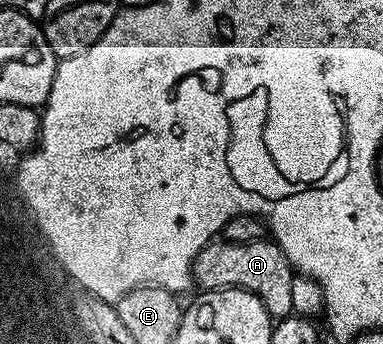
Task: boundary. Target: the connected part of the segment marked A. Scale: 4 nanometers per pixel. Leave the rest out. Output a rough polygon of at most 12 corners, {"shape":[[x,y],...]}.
{"shape":[[274,240],[210,241],[191,265],[203,291],[255,293],[292,316],[296,274]]}

